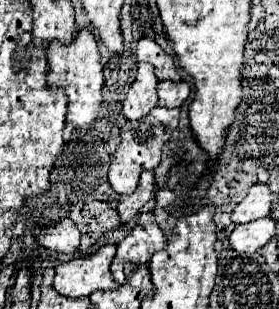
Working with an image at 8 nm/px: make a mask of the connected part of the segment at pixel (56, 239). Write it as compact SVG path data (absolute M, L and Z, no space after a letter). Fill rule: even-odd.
M69 219L53 225L51 229L35 227L35 233L39 233L37 243L45 249L65 253L65 255L73 255L79 249L79 229Z

